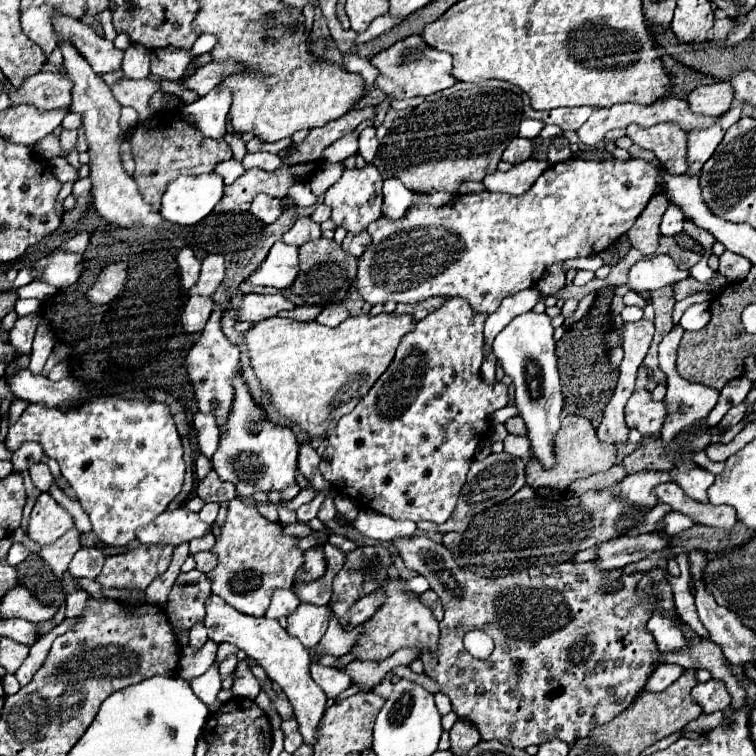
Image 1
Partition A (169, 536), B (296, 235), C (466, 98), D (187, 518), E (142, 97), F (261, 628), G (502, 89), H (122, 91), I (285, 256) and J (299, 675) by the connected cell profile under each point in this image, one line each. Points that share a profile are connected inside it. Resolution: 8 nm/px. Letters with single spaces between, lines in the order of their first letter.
A D
B
C G
E H
F J
I

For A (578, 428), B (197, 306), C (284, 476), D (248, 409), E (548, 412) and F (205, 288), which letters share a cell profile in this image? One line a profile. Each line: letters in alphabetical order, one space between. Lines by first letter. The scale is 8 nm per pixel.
A
B
C D
E
F

